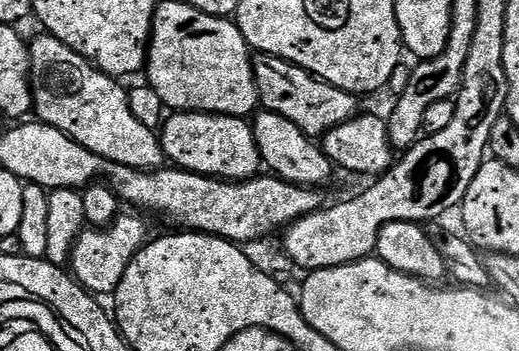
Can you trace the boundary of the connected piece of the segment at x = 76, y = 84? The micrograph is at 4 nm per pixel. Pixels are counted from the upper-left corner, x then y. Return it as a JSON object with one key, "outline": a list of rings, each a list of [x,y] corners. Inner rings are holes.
{"outline":[[[41,33],[33,40],[29,40],[30,49],[30,75],[42,75],[42,93],[34,95],[33,114],[39,120],[56,129],[60,129],[68,137],[72,137],[84,149],[96,153],[113,163],[128,165],[137,171],[157,171],[167,166],[168,160],[162,140],[151,128],[140,125],[136,117],[132,117],[130,97],[127,88],[121,87],[119,80],[112,75],[106,75],[99,71],[93,63],[89,63],[80,53],[73,51],[64,41],[60,41],[54,35]]]}

